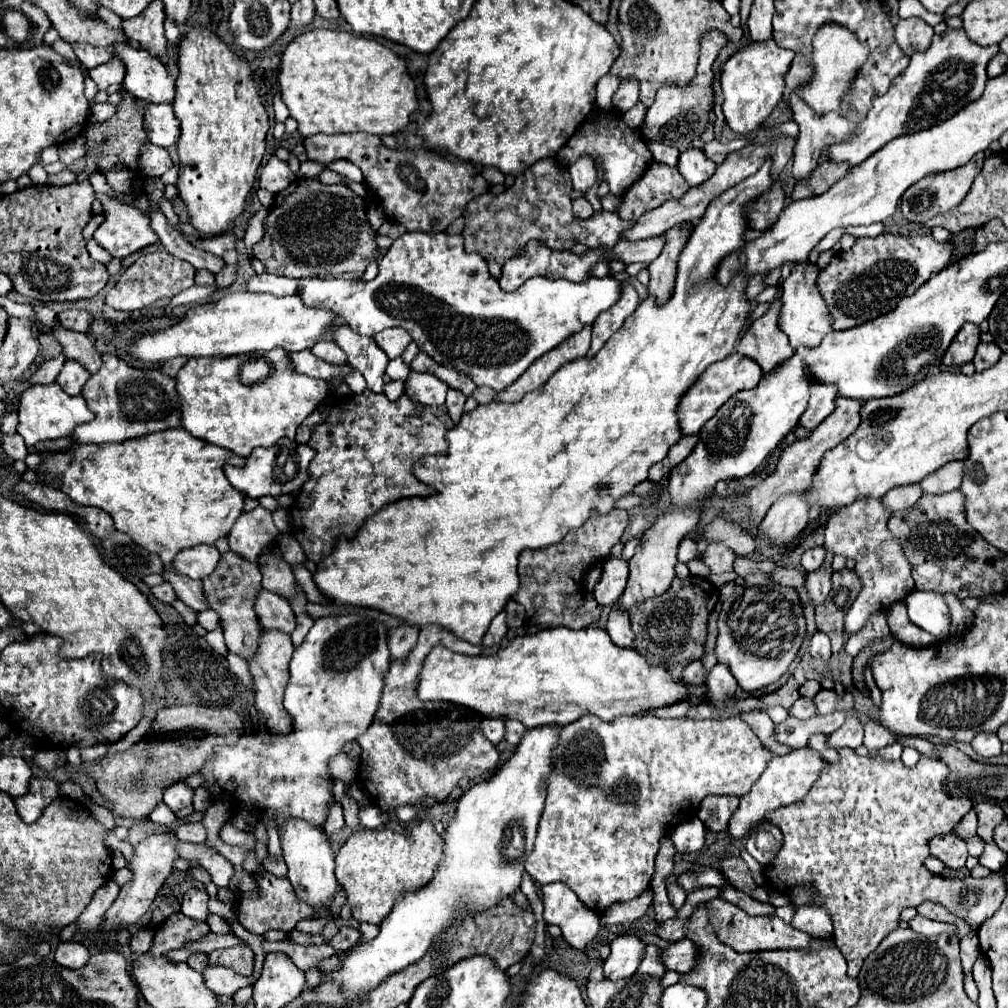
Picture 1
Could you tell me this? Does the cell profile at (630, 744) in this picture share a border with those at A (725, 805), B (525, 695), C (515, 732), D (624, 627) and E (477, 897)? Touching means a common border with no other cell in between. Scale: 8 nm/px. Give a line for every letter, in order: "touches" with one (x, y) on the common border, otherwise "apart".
A: touches (715, 794)
B: touches (605, 720)
C: apart
D: apart
E: touches (544, 800)

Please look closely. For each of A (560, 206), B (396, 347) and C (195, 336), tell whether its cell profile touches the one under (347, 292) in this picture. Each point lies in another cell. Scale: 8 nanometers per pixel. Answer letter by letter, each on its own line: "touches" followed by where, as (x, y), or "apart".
A: touches (473, 251)
B: touches (396, 326)
C: touches (299, 298)

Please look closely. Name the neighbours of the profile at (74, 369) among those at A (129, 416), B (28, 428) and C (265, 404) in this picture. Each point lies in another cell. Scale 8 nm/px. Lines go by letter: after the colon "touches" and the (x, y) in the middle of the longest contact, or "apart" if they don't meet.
A: touches (85, 383)
B: touches (66, 390)
C: apart

